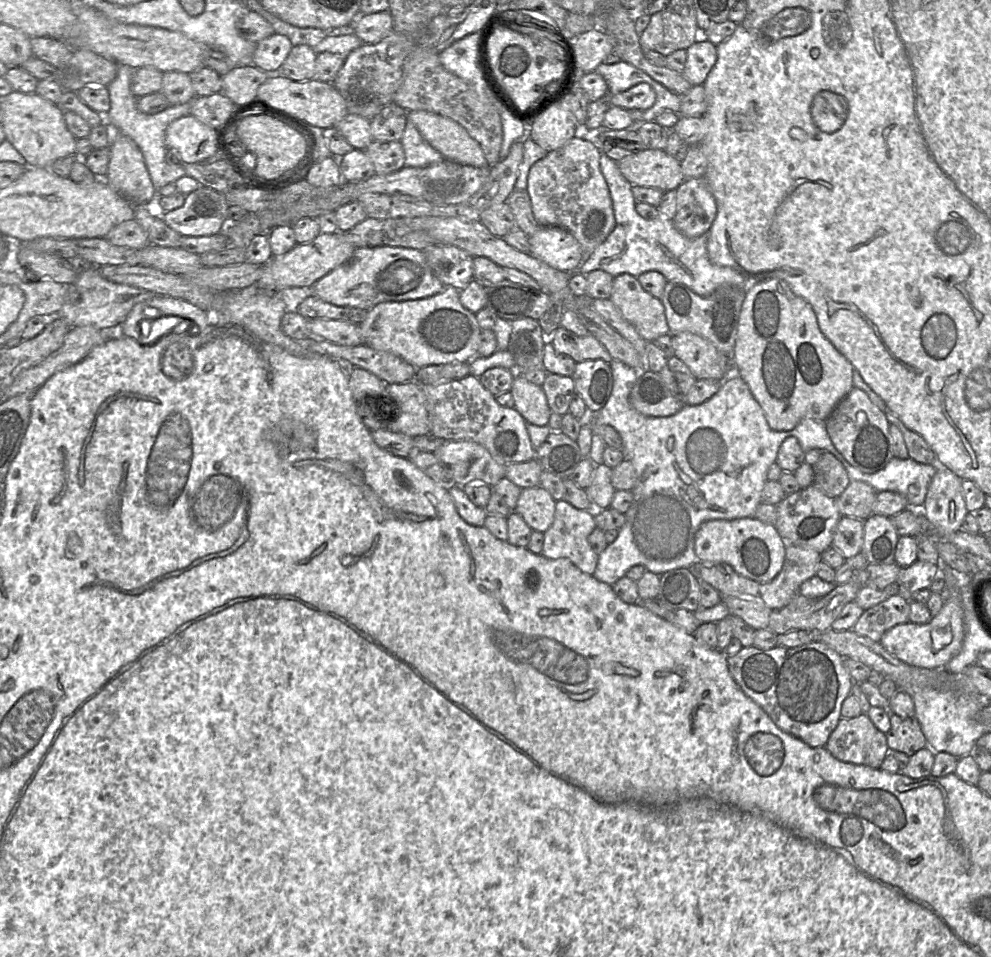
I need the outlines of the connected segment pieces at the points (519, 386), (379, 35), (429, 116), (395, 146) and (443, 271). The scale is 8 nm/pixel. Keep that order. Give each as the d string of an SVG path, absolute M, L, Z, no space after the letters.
M516 373L510 392L514 398L514 408L526 422L536 426L548 424L552 411L541 386Z
M360 10L348 24L364 44L376 44L393 31L393 19L389 11L364 14Z
M423 110L408 111L407 120L410 120L416 126L422 137L433 148L439 151L445 159L474 167L488 166L488 162L480 144L456 121Z
M372 141L364 152L373 163L375 174L390 174L405 166L405 153L400 141Z
M434 244L423 250L433 275L444 285L453 286L458 291L465 289L473 279L473 256L455 247Z

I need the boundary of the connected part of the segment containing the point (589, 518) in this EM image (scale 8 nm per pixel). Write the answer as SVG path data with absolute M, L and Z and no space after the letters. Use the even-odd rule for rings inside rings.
M563 499L556 501L554 521L544 532L542 555L549 559L567 558L582 572L592 575L599 557L588 541L588 536L596 527L594 510L577 509Z

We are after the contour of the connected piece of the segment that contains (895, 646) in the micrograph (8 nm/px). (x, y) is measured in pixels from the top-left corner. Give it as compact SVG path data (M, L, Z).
M940 562L940 572L943 573L945 581L944 590L939 593L943 596L943 606L940 612L927 624L912 622L898 624L887 630L879 641L891 655L911 666L926 669L945 668L962 648L964 624L960 590L955 583L951 567L942 565Z

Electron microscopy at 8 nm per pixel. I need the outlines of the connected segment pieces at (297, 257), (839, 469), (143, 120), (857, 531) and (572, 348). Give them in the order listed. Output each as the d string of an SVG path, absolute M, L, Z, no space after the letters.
M344 232L321 233L312 241L296 244L290 251L272 256L263 265L262 275L252 287L264 291L280 291L287 288L311 288L315 282L351 259L356 247L345 239Z
M829 452L822 453L813 470L813 485L828 497L837 498L851 482L844 466Z
M118 64L118 71L115 79L106 87L110 97L110 109L104 116L105 121L111 129L119 131L129 136L139 147L144 157L145 165L150 179L158 191L168 183L174 183L179 178L186 175L184 168L180 164L171 164L165 160L166 143L165 131L167 126L174 120L190 115L191 102L179 105L170 105L168 108L156 113L145 114L137 109L137 97L131 91L131 80L135 68Z
M842 516L835 528L832 546L847 559L861 553L863 543L863 520Z
M560 326L548 340L557 351L568 355L576 363L595 359L610 363L613 360L605 347L591 334L578 336Z

